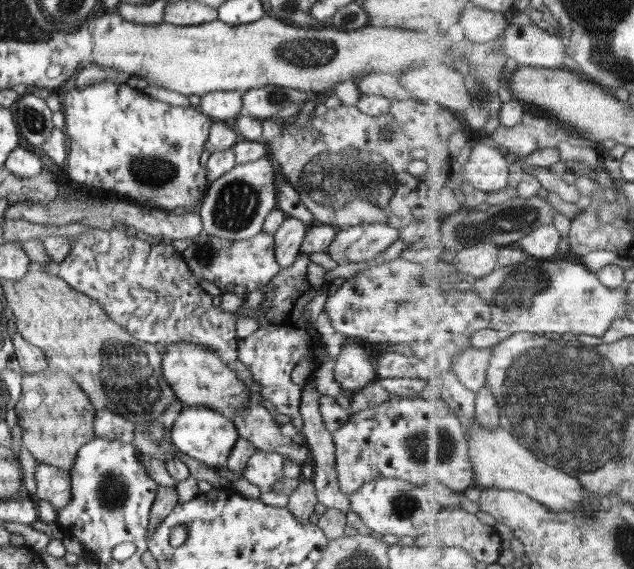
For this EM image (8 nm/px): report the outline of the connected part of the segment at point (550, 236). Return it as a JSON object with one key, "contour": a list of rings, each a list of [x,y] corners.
{"contour":[[[543,224],[520,241],[521,248],[540,259],[556,259],[562,252],[561,230],[553,224]]]}

